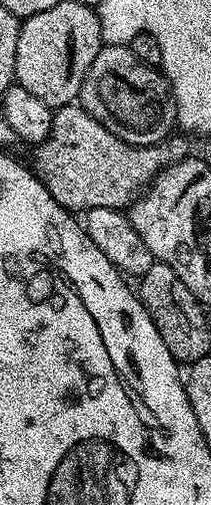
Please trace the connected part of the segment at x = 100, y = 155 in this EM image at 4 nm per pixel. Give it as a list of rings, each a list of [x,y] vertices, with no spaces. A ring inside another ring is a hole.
[[[78,102],[63,104],[60,108],[54,109],[51,117],[51,133],[47,135],[42,144],[38,145],[39,168],[37,167],[37,175],[49,190],[49,194],[53,194],[57,203],[72,214],[86,214],[97,206],[123,210],[134,204],[150,188],[164,168],[186,160],[192,155],[191,144],[186,139],[190,140],[186,135],[172,134],[160,144],[137,146],[125,142],[121,138],[117,138],[117,134],[105,130],[105,126],[101,122],[97,122],[97,118],[93,118],[93,114],[86,112],[82,104]]]

